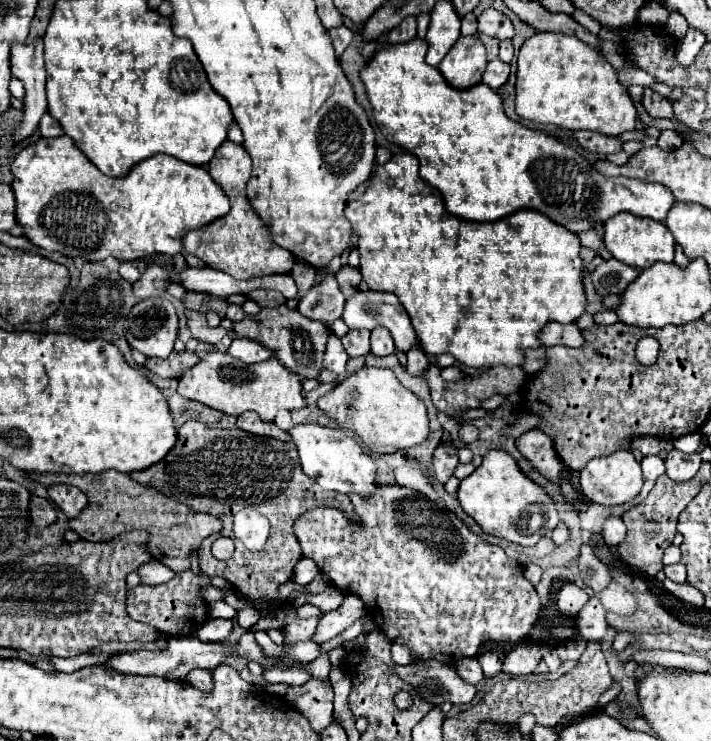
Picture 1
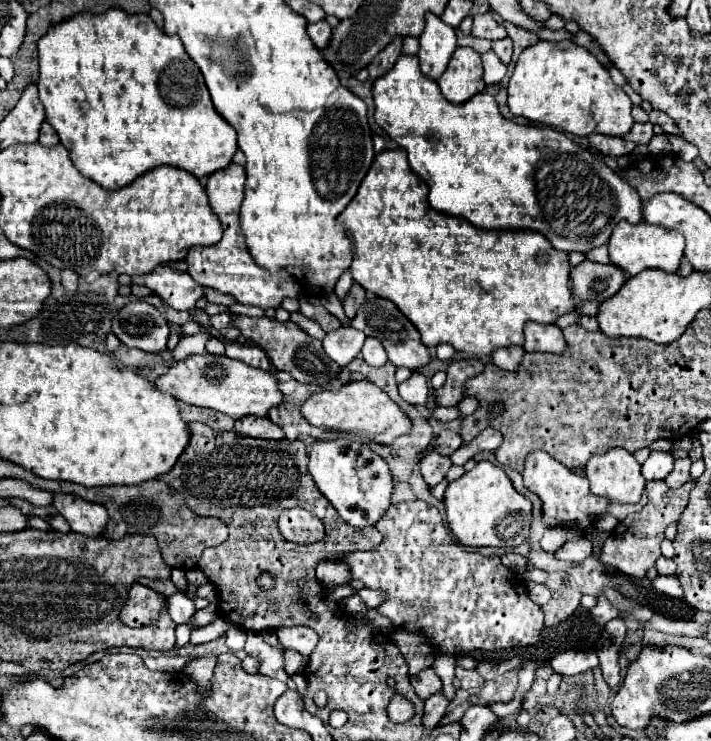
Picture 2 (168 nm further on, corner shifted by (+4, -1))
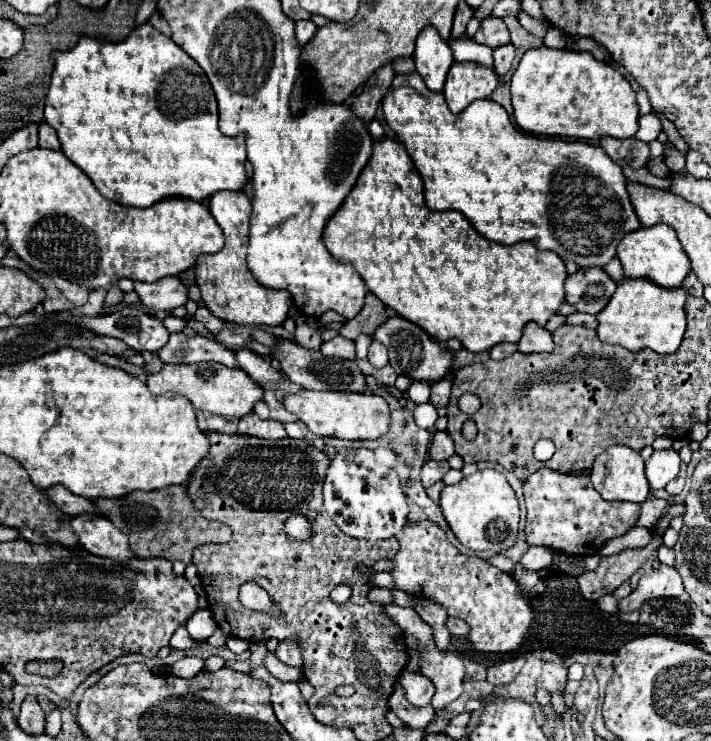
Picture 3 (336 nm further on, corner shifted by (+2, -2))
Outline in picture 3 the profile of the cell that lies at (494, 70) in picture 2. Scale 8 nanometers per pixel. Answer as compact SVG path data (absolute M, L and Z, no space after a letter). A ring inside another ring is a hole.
M458 38L452 40L452 50L454 50L454 60L456 62L476 62L482 66L492 68L492 48L474 42L472 38Z

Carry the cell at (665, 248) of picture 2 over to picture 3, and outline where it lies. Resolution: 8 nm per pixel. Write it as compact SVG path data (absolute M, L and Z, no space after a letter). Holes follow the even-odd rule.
M656 224L650 228L638 228L626 234L618 246L618 258L622 262L622 270L626 278L648 278L664 288L680 286L686 274L690 272L690 260L684 248L680 246L676 232L664 224Z

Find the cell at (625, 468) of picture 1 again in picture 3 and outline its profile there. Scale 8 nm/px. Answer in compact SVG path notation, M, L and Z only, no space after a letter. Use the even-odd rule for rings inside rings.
M622 444L604 450L594 460L590 478L604 500L644 502L650 494L642 456Z

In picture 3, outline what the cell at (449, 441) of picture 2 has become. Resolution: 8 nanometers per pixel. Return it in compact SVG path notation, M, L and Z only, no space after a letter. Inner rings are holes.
M436 432L430 444L430 460L448 460L450 456L454 456L454 442L448 436L448 432Z

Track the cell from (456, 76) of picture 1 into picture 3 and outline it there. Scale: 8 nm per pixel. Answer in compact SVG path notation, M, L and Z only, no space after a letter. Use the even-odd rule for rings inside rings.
M454 62L446 84L444 84L444 98L448 108L458 114L470 102L478 98L488 98L496 88L496 72L492 68L472 64L472 62Z

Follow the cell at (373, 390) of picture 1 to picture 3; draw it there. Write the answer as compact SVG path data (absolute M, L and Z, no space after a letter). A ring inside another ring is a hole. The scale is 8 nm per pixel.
M298 390L284 400L286 410L294 412L316 436L334 436L346 440L376 440L388 432L392 422L386 400L378 394L356 392L314 392Z

